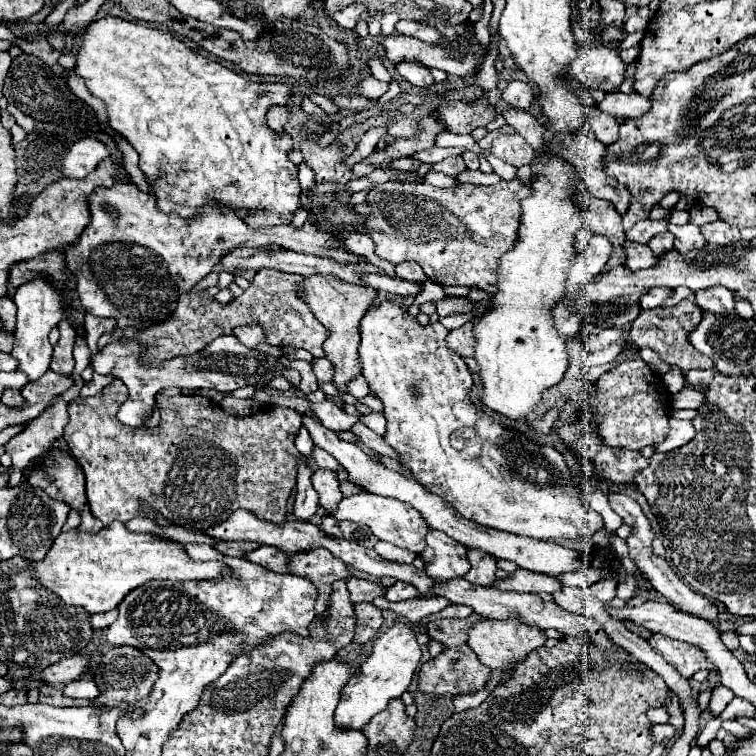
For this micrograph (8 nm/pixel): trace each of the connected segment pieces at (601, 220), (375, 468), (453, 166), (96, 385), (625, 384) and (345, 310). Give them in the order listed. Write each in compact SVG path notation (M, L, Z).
M577 189L575 201L585 211L585 219L587 219L587 225L591 227L591 231L605 235L613 243L615 251L613 251L611 261L605 269L611 269L615 265L623 265L621 243L625 241L625 231L621 227L621 215L613 209L613 205L609 205L609 201L601 201L601 199L593 197L589 191Z
M299 413L299 415L301 415L301 421L303 421L305 429L309 431L313 443L317 447L323 447L325 451L329 451L347 469L349 479L355 485L367 489L369 493L383 495L383 497L395 497L395 499L401 499L401 501L409 503L411 507L415 507L425 517L425 521L429 523L431 529L443 531L445 535L449 535L451 539L459 541L467 549L481 549L481 551L493 555L495 559L507 559L507 561L517 563L521 569L529 569L529 571L535 571L535 573L545 573L545 575L551 575L551 577L557 577L561 573L569 573L569 571L579 571L581 569L581 557L577 555L577 551L573 551L569 547L555 545L555 543L535 541L535 539L529 539L529 537L519 537L519 535L513 535L513 533L503 533L503 531L497 531L497 529L489 529L489 527L477 525L475 521L469 521L463 515L459 515L447 501L443 501L441 497L429 493L417 481L407 479L407 477L395 473L395 471L385 469L381 463L369 459L357 445L339 439L337 433L325 429L323 423L317 417L307 415L307 413Z
M453 155L453 157L447 157L447 159L439 161L439 163L435 163L433 171L441 171L445 175L457 175L457 173L465 171L465 163L463 163L461 155Z
M95 373L95 377L91 381L85 381L85 385L81 389L81 395L83 395L83 398L89 397L89 395L97 395L111 381L113 381L113 375L99 375L99 373Z
M633 353L633 359L625 359L617 363L611 371L603 373L597 379L597 393L579 393L577 397L569 399L559 413L559 421L563 425L571 425L589 413L589 421L597 427L597 435L601 437L603 445L615 447L629 447L641 449L645 445L653 445L667 435L669 429L669 391L657 373Z
M319 273L317 275L305 275L303 281L299 283L297 293L311 307L313 315L329 329L329 337L323 345L325 357L329 361L333 361L333 365L335 365L333 383L341 391L345 391L345 383L361 373L361 357L357 353L359 339L361 339L359 337L359 321L369 311L369 307L373 307L377 303L379 293L371 287L347 283L347 281L337 279L335 275L319 275Z

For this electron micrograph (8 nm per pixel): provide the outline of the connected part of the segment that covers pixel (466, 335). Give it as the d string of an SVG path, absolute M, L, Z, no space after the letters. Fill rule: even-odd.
M465 323L459 329L449 331L447 337L447 345L449 349L455 349L457 355L463 357L473 357L473 349L475 349L475 337L473 337L473 323Z

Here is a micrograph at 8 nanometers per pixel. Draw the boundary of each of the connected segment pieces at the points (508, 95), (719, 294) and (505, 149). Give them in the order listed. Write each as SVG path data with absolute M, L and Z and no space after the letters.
M511 81L503 91L503 99L507 101L507 105L517 109L527 109L533 101L533 95L535 95L535 89L529 81Z
M709 287L695 293L695 301L703 311L711 311L717 315L733 315L735 313L735 295L725 287Z
M501 135L491 143L491 153L499 157L505 163L511 163L515 167L529 165L533 157L533 149L521 141L519 135Z

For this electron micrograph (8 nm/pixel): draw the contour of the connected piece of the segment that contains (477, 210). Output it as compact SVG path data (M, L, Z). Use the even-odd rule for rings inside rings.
M517 177L495 185L461 183L449 189L417 181L387 181L367 193L371 215L365 217L361 229L373 239L377 257L393 265L417 261L439 285L471 285L493 295L497 293L497 265L501 255L517 243L519 203L529 193L531 187Z

